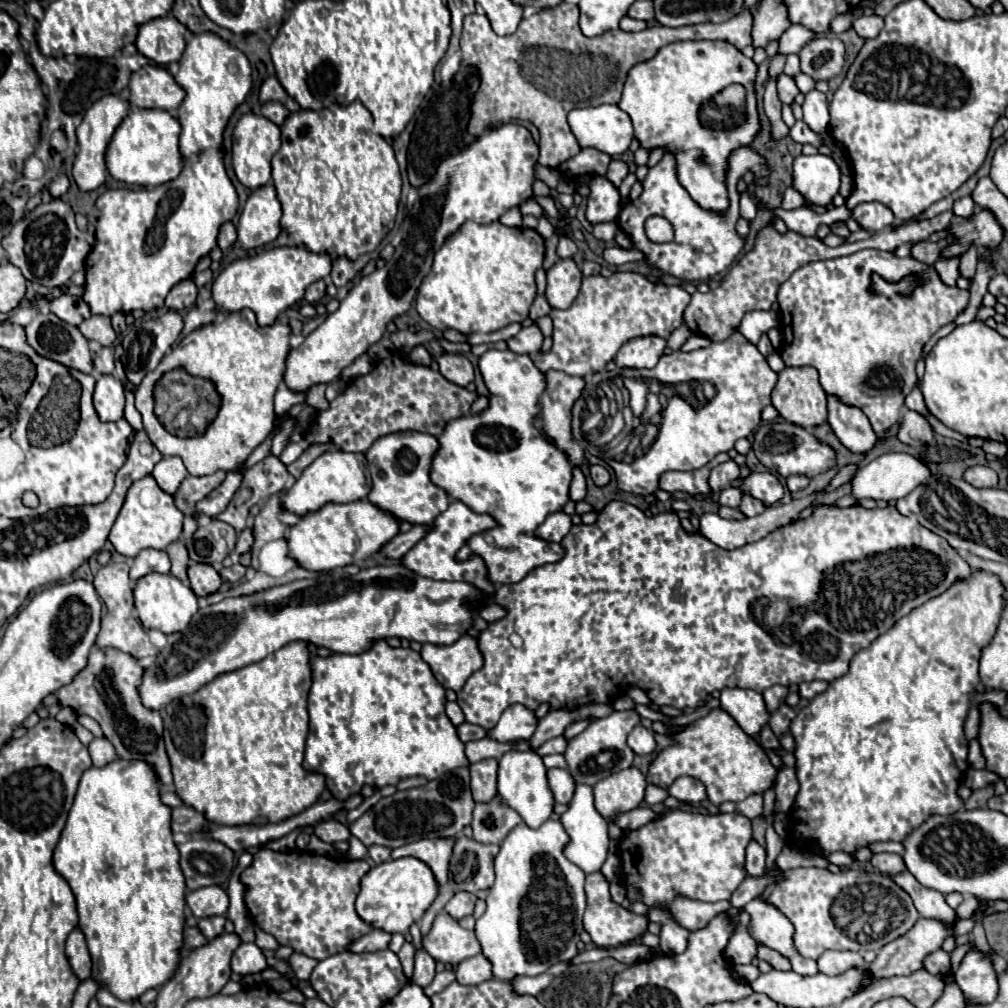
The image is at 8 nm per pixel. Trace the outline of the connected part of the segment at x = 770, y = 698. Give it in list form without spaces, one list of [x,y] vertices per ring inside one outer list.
[[[774,685],[772,689],[766,689],[762,695],[764,695],[764,701],[768,705],[768,711],[776,711],[780,705],[784,705],[784,699],[788,695],[788,687]]]

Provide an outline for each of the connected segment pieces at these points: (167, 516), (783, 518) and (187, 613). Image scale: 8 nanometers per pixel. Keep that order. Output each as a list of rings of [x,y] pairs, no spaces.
[[[152,475],[138,479],[128,489],[126,501],[122,505],[122,511],[118,513],[118,519],[110,531],[110,541],[114,549],[126,557],[136,557],[142,549],[166,549],[172,541],[180,539],[182,533],[182,511],[174,505],[174,497],[164,493],[156,479]]]
[[[814,495],[804,497],[804,499],[794,499],[794,501],[790,501],[788,505],[774,505],[774,507],[768,507],[762,515],[756,515],[756,517],[752,517],[752,519],[742,519],[742,521],[728,521],[728,519],[722,519],[720,515],[716,515],[716,513],[704,513],[704,515],[700,517],[700,529],[698,529],[698,533],[700,533],[702,537],[706,537],[708,541],[712,541],[714,545],[718,545],[718,547],[722,547],[722,549],[726,549],[726,551],[732,551],[732,549],[738,549],[738,547],[742,547],[742,545],[746,545],[746,543],[760,541],[760,539],[766,537],[772,529],[778,529],[780,525],[786,525],[788,521],[796,521],[796,519],[798,519],[798,513],[800,513],[804,507],[808,507],[808,505],[812,503],[812,499],[814,499]]]
[[[148,573],[140,577],[134,583],[134,607],[138,611],[138,619],[144,625],[144,629],[160,629],[162,633],[178,633],[184,631],[192,619],[192,615],[198,611],[198,599],[192,593],[188,585],[184,585],[174,575],[162,575],[162,573]]]

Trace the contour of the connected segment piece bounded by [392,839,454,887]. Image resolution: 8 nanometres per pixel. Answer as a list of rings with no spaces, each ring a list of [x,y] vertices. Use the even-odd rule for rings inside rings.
[[[428,839],[428,841],[416,841],[412,845],[402,845],[400,849],[392,851],[392,859],[402,859],[402,857],[416,857],[420,861],[424,861],[434,877],[438,887],[446,885],[446,875],[448,875],[448,861],[452,855],[452,841],[444,841],[444,839]]]

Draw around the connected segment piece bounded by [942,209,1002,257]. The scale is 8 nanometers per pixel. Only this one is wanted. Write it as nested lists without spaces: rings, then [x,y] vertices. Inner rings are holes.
[[[978,209],[970,219],[952,217],[950,231],[954,243],[948,243],[948,247],[942,251],[942,255],[946,257],[962,255],[968,245],[984,245],[992,249],[1002,241],[1002,227],[986,209]]]

